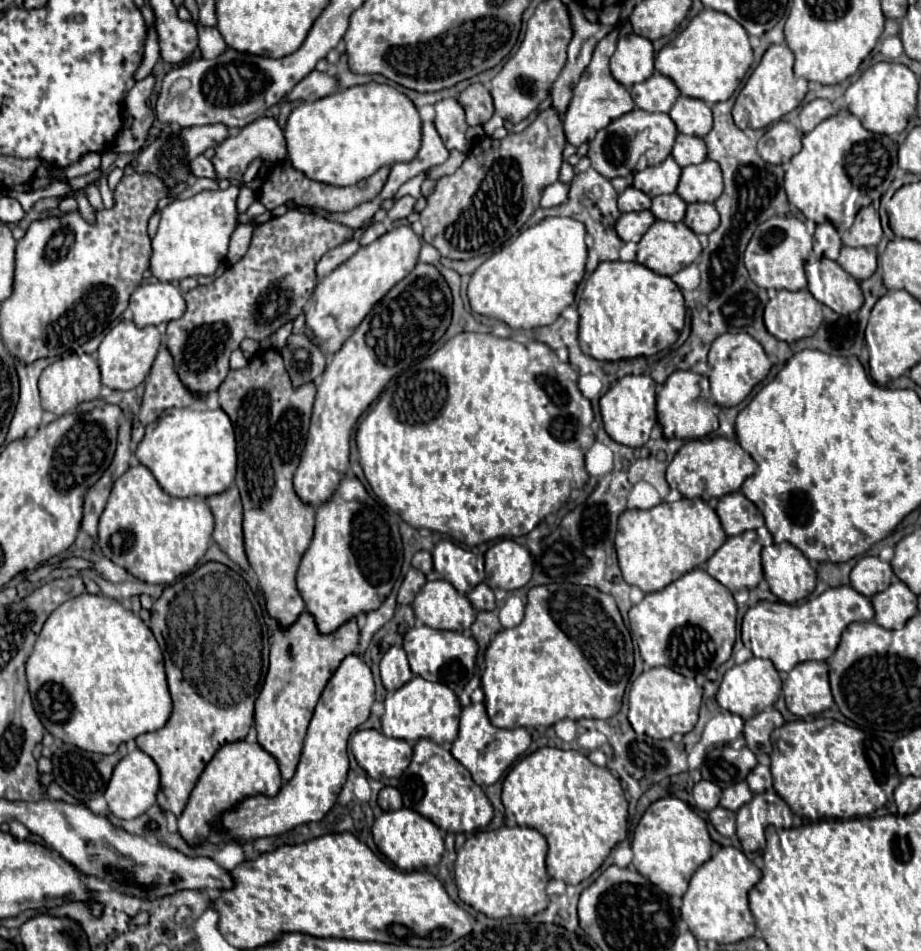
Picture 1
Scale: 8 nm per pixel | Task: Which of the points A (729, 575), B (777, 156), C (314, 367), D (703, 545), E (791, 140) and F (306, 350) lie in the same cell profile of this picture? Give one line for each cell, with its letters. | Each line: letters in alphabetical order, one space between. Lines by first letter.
A
B E
C F
D

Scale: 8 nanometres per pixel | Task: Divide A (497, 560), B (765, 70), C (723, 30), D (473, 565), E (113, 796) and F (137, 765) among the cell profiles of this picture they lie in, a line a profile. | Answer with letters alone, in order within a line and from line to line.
A
B
C
D
E F

